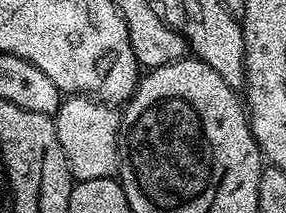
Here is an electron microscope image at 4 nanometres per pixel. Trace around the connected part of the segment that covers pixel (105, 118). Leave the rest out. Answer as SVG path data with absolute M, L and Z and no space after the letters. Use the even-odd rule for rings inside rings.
M88 94L78 95L76 98L70 99L67 104L67 112L69 108L69 129L64 129L63 143L61 149L69 163L69 172L73 175L74 181L90 180L91 178L103 178L104 176L113 176L118 171L119 161L117 158L117 138L121 126L121 118L118 109L110 106L108 103L102 102L100 99L94 98Z

